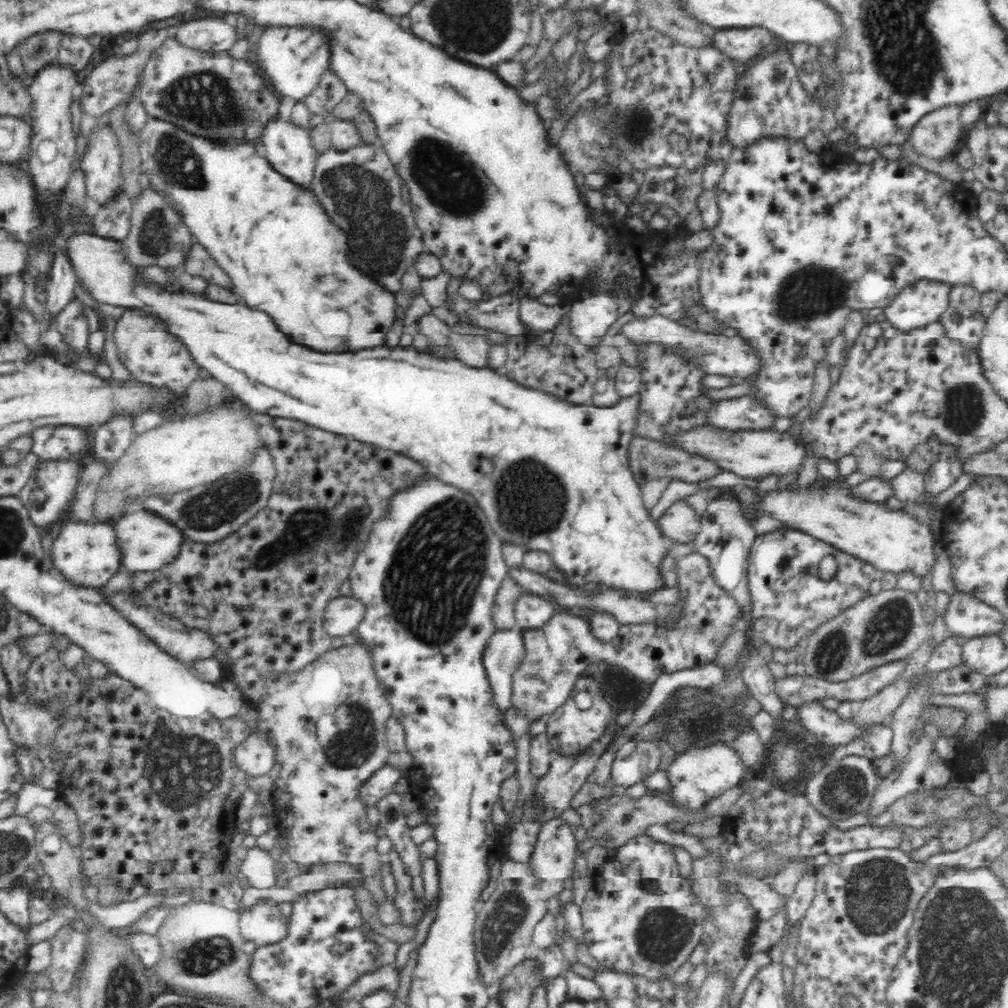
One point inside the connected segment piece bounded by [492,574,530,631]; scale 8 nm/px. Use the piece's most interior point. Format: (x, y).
(510, 592)

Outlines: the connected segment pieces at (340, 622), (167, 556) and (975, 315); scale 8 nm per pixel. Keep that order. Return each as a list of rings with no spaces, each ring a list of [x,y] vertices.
[[[345,593],[327,602],[323,613],[324,631],[332,638],[353,639],[355,630],[363,617],[363,604],[349,598]]]
[[[136,511],[122,515],[120,520],[112,520],[114,526],[114,535],[116,535],[116,549],[120,553],[120,570],[123,576],[136,572],[150,572],[162,568],[166,564],[174,561],[184,538],[182,534],[168,524],[162,518],[152,516],[152,513],[147,511]]]
[[[970,286],[950,289],[948,308],[939,318],[945,338],[955,340],[959,346],[977,350],[984,338],[987,317],[982,313],[981,293]]]

